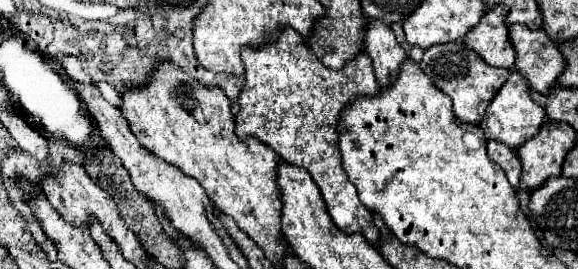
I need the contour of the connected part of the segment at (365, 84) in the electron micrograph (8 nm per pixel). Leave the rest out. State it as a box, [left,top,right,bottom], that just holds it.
[236,28,380,246]

